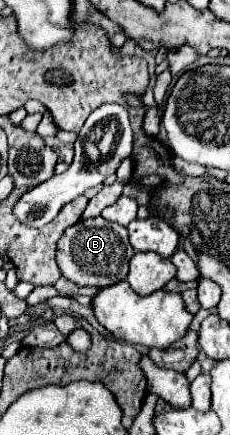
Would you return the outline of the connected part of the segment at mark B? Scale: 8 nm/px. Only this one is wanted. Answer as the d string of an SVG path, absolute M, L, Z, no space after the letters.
M101 216L87 218L69 226L57 242L57 264L61 274L79 286L105 288L125 280L133 254L135 250L129 244L127 228L109 222Z

